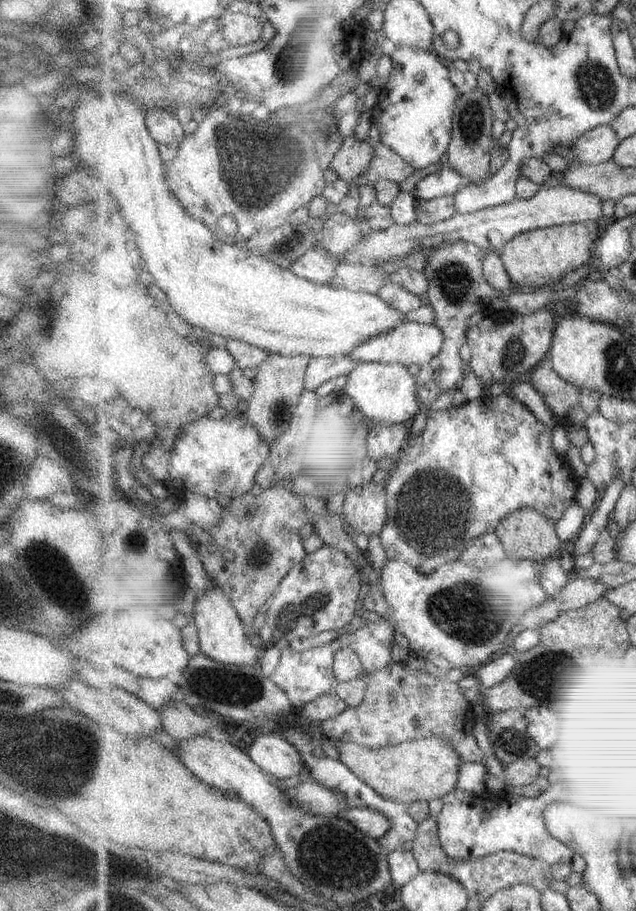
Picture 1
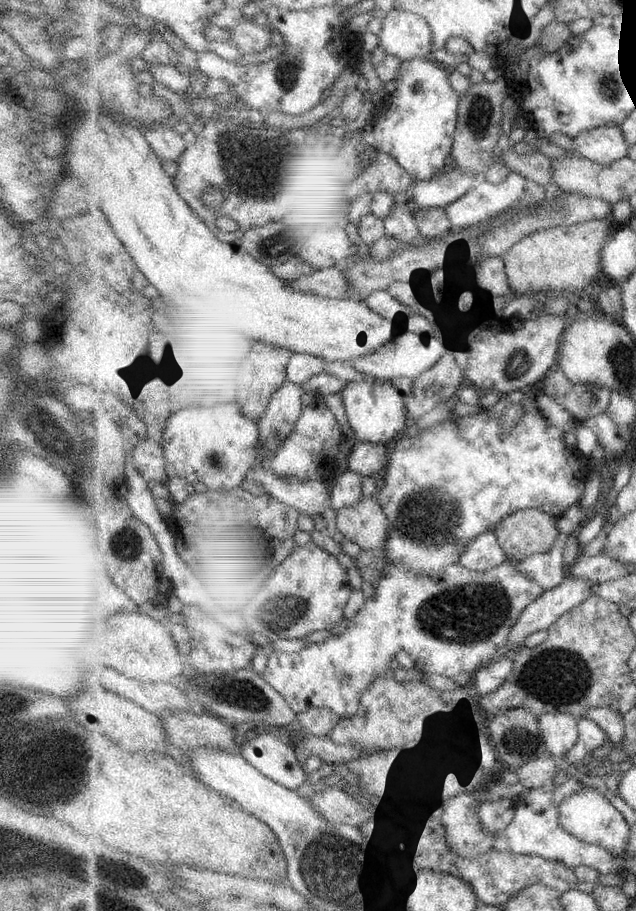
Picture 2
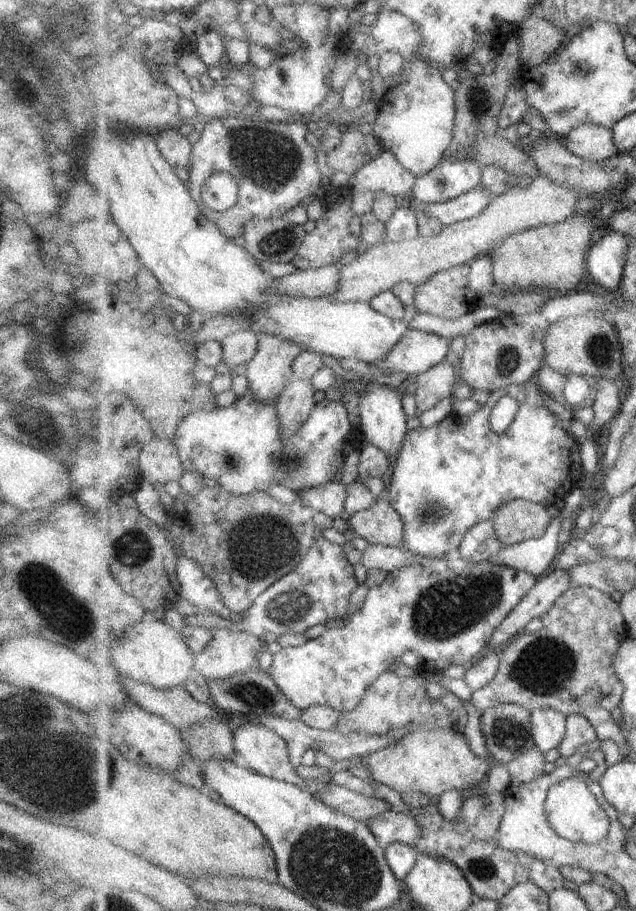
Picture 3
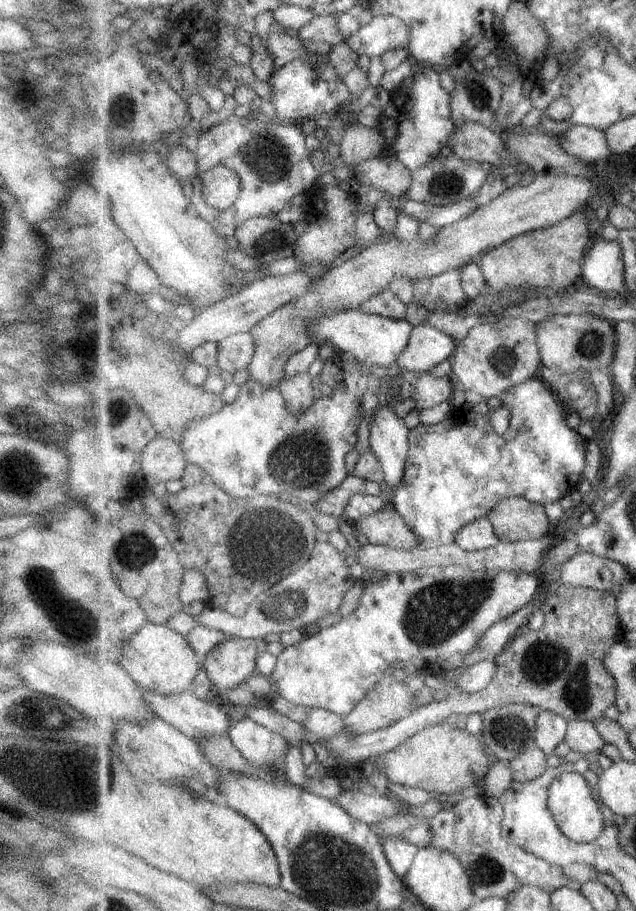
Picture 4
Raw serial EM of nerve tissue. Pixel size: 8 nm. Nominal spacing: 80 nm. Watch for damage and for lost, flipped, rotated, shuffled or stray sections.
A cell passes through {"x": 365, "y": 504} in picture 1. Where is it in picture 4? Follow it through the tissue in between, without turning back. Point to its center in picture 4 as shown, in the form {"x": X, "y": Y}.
{"x": 385, "y": 528}

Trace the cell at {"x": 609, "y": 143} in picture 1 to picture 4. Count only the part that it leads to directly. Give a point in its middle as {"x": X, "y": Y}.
{"x": 589, "y": 144}

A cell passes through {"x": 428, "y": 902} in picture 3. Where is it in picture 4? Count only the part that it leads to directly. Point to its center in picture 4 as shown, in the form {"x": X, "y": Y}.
{"x": 439, "y": 878}

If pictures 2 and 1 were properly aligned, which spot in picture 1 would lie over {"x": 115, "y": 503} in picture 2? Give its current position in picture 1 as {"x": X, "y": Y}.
{"x": 125, "y": 504}

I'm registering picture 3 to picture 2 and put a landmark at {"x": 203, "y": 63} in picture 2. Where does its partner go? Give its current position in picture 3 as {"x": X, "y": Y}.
{"x": 207, "y": 57}

